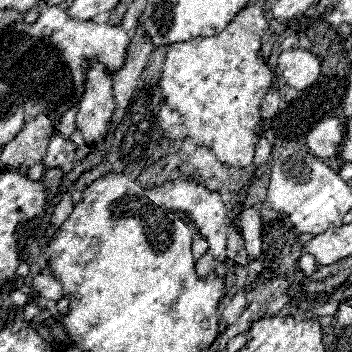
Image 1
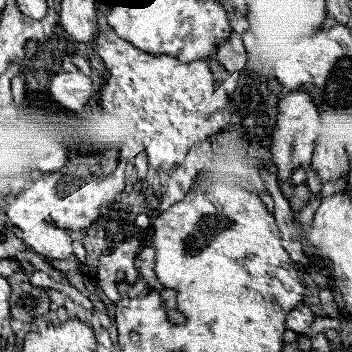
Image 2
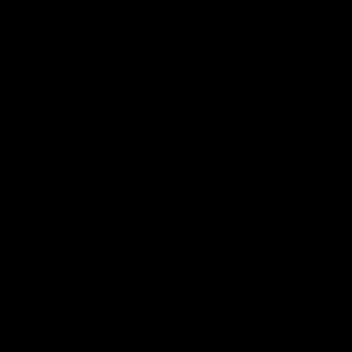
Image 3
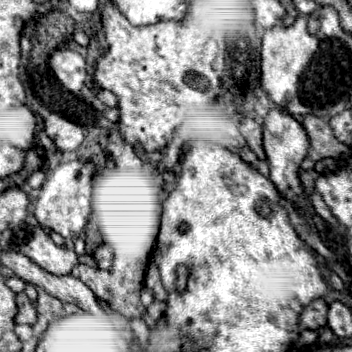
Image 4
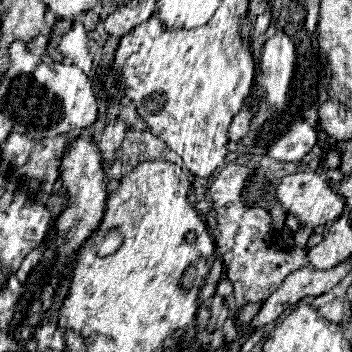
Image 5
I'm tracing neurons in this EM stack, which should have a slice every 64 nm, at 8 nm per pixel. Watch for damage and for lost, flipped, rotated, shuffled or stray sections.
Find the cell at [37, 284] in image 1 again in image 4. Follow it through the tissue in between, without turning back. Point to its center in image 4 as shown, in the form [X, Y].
[316, 316]

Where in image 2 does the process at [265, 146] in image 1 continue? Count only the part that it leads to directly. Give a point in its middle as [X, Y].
[141, 161]

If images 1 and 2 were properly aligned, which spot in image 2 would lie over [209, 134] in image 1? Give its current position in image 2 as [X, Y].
[191, 141]

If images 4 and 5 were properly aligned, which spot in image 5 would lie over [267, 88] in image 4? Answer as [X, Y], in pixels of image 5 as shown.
[87, 110]

